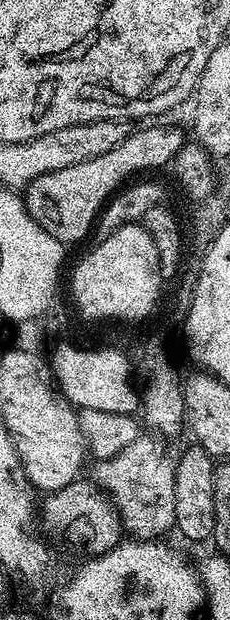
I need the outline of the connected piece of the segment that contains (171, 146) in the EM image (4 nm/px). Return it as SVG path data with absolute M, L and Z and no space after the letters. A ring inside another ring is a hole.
M181 126L175 127L146 127L143 131L131 130L124 141L118 143L116 149L108 149L108 153L100 153L100 157L92 157L88 161L80 161L80 165L68 165L68 169L56 169L56 173L44 173L36 177L30 186L25 188L24 202L26 211L52 237L56 237L64 245L78 243L99 222L103 210L116 192L129 180L129 175L137 171L150 171L153 167L169 168L181 149L188 142Z

